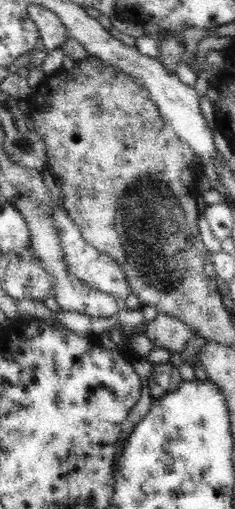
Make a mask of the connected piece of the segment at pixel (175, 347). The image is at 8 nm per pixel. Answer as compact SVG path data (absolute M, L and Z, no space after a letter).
M158 313L153 321L144 323L146 330L143 334L152 340L154 346L171 352L180 353L185 349L188 339L196 336L188 324L166 314Z

